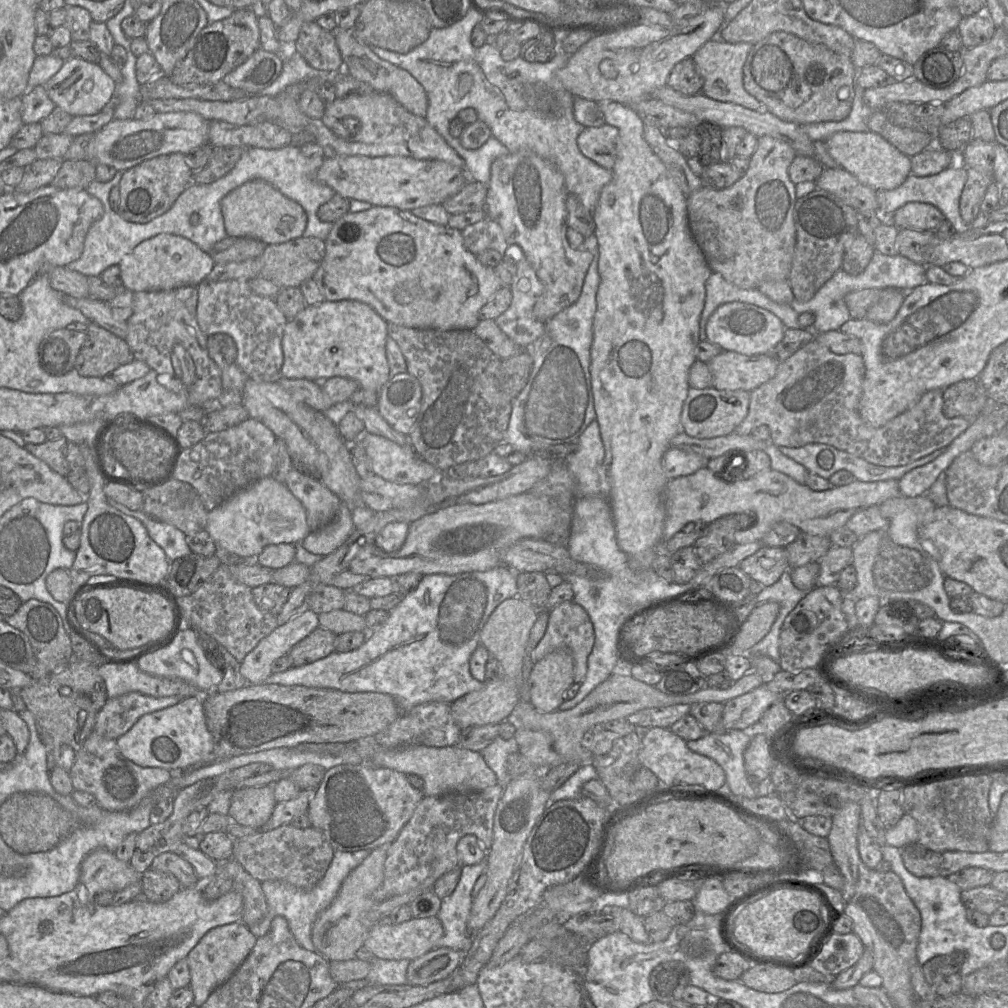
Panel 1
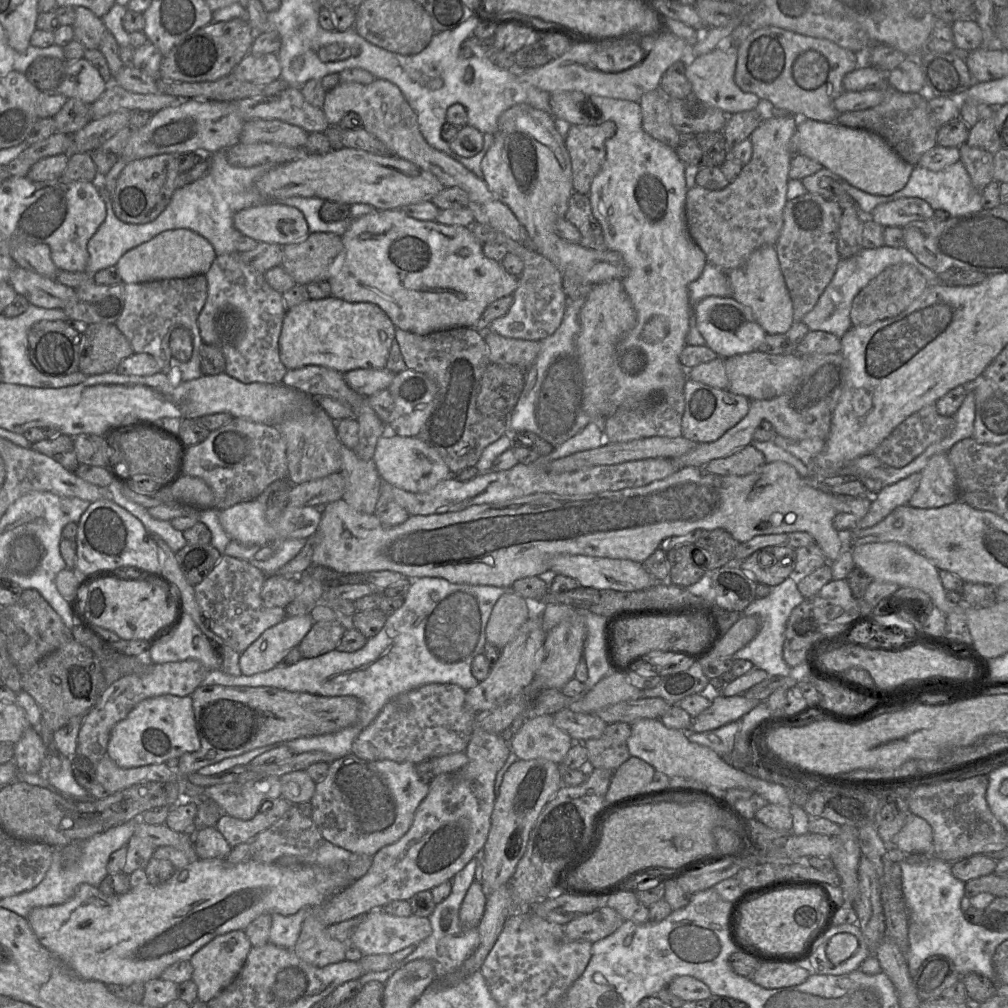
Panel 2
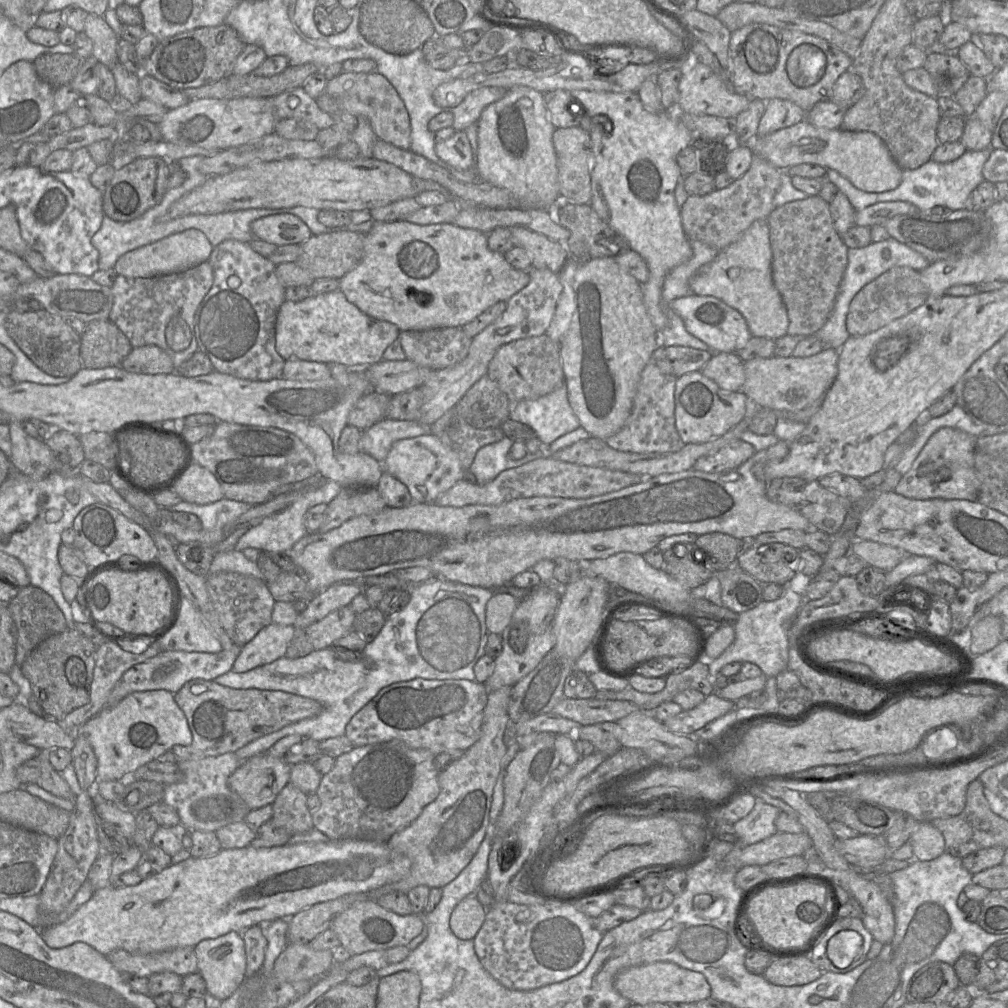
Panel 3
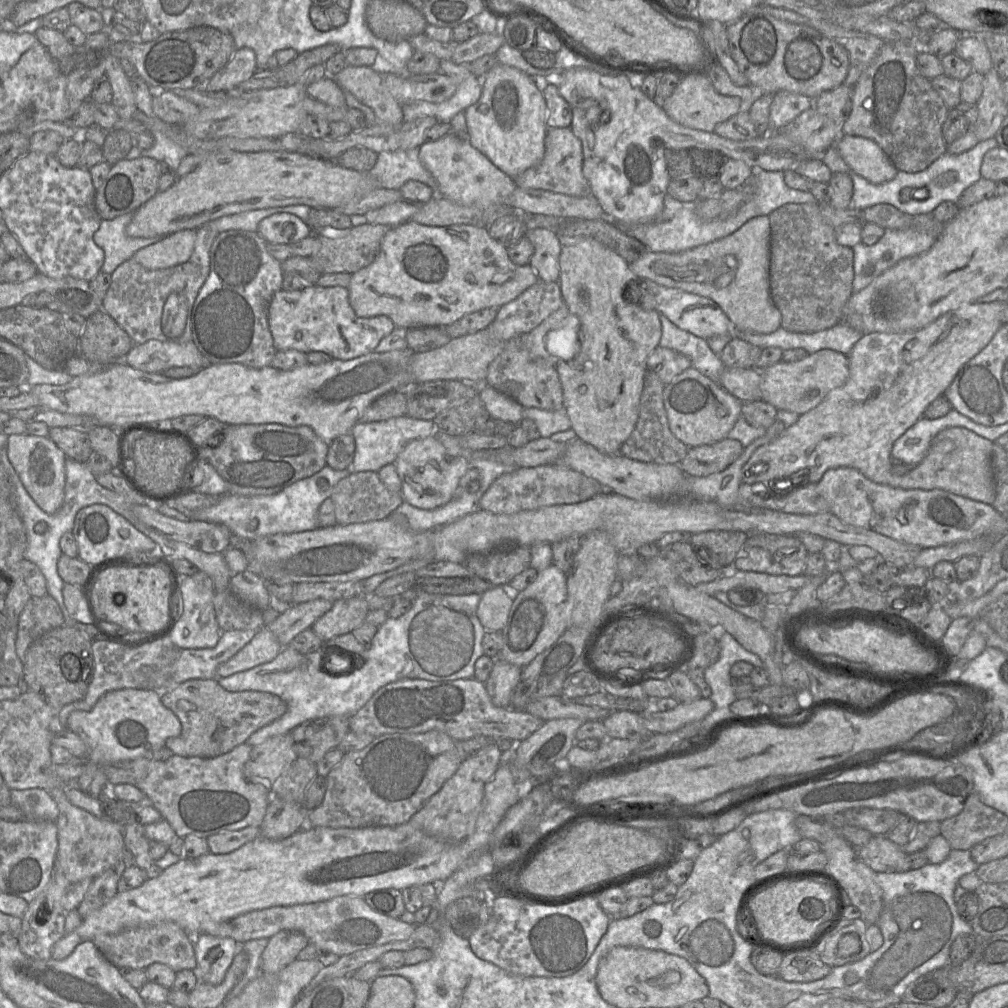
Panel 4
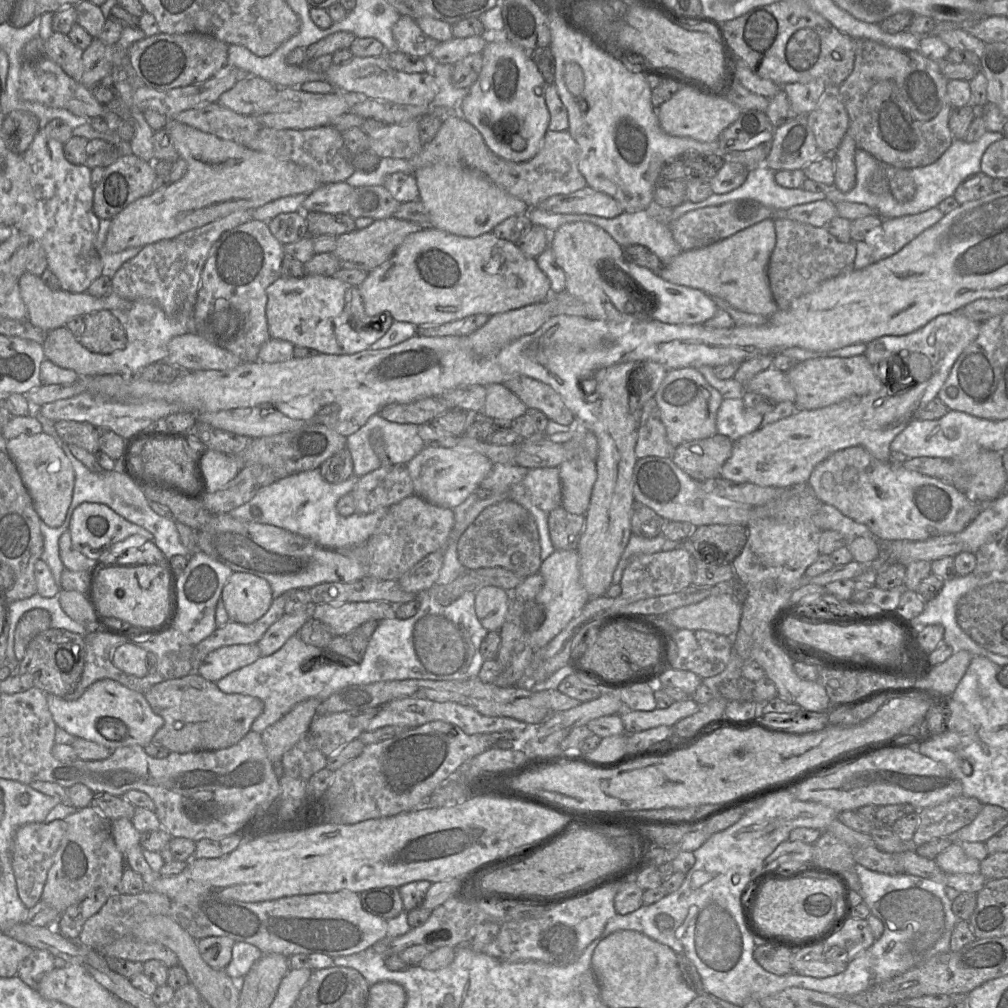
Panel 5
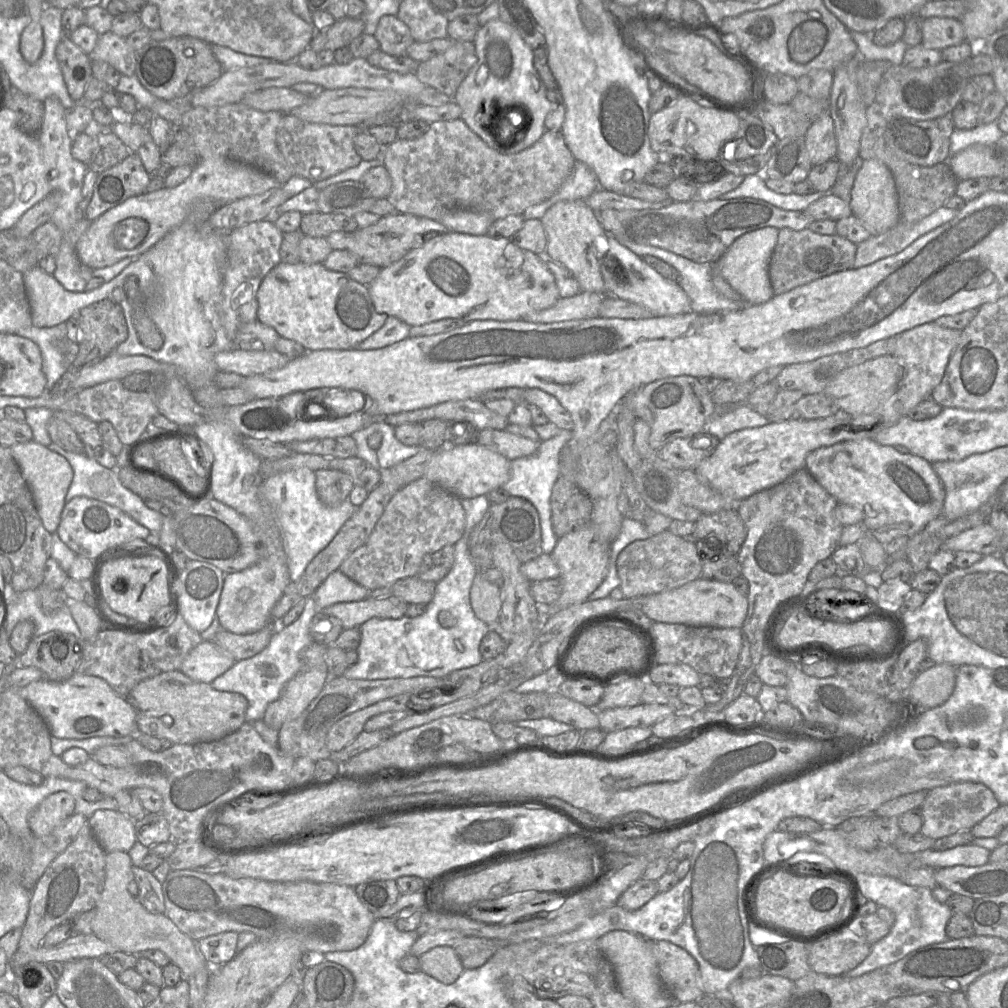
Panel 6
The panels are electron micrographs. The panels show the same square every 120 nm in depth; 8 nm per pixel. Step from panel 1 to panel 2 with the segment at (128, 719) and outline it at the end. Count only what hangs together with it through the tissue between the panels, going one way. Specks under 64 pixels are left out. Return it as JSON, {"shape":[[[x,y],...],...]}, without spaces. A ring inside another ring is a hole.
{"shape":[[[187,659],[162,664],[149,663],[149,668],[145,671],[128,674],[119,678],[105,689],[95,706],[85,715],[78,733],[76,754],[96,764],[106,754],[114,726],[125,719],[139,702],[147,698],[167,694],[180,697],[190,696],[200,686],[209,671],[213,670],[205,667],[198,660]]]}

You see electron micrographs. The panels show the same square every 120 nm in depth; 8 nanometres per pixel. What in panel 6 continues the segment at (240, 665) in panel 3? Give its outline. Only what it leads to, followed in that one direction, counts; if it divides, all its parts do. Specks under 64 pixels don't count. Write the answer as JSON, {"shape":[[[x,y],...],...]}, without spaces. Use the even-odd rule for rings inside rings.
{"shape":[[[202,640],[184,658],[179,671],[194,681],[210,684],[235,662],[235,659],[213,640]]]}

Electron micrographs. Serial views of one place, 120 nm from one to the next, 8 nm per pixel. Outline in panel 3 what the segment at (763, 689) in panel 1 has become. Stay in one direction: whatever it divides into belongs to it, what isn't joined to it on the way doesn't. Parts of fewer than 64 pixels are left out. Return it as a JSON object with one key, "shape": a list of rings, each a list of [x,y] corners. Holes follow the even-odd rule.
{"shape":[[[711,693],[696,707],[690,710],[682,710],[662,723],[673,733],[692,735],[696,730],[733,710],[734,707],[735,701],[724,699]]]}

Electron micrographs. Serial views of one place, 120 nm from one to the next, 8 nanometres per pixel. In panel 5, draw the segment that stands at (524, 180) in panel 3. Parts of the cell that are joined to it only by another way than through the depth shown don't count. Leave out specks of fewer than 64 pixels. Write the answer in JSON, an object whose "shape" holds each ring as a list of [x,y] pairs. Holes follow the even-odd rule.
{"shape":[[[511,42],[488,43],[482,57],[479,77],[468,89],[458,112],[479,131],[495,155],[511,162],[526,162],[539,152],[549,130],[550,115],[544,96],[547,83],[529,53]],[[503,121],[506,129],[505,137],[501,138],[493,126]]]}

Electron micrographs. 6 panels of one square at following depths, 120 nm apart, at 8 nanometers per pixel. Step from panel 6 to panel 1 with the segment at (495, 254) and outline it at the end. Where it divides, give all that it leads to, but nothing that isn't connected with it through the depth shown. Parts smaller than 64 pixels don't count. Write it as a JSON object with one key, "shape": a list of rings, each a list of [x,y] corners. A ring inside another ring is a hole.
{"shape":[[[375,207],[357,213],[348,212],[333,223],[332,229],[325,239],[325,256],[315,272],[313,280],[327,301],[356,300],[371,306],[387,323],[416,329],[473,330],[479,320],[480,309],[503,286],[494,268],[481,264],[476,255],[469,252],[463,242],[461,231],[433,224],[414,216],[411,211],[400,210],[395,207]]]}

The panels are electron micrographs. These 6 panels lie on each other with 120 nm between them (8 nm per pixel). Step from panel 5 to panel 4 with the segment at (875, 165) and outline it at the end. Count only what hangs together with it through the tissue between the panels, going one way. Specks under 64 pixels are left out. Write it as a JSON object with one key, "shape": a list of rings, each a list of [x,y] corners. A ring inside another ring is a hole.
{"shape":[[[995,137],[983,140],[964,153],[958,155],[945,153],[941,155],[923,171],[916,173],[898,171],[894,179],[882,184],[872,184],[853,172],[840,156],[835,145],[826,150],[822,161],[831,173],[846,173],[851,177],[853,194],[847,209],[862,211],[873,205],[888,204],[902,213],[931,215],[934,209],[942,202],[953,202],[956,204],[961,194],[982,177],[980,168],[983,158],[989,150],[995,147],[997,147]],[[886,229],[883,236],[873,245],[865,245],[862,242],[855,245],[853,249],[852,292],[857,293],[867,287],[876,277],[886,270],[895,266],[900,260],[914,257],[928,251],[934,244],[936,238],[925,232],[912,229],[891,230]]]}

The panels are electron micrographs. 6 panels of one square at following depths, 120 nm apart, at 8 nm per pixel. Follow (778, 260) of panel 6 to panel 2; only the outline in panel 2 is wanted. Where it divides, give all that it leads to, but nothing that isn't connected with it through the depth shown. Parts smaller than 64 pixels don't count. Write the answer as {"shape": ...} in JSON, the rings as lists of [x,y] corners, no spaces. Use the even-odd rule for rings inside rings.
{"shape":[[[810,192],[788,200],[784,206],[783,226],[774,246],[792,299],[794,321],[802,321],[814,308],[835,274],[841,260],[838,230],[842,214],[836,201]]]}

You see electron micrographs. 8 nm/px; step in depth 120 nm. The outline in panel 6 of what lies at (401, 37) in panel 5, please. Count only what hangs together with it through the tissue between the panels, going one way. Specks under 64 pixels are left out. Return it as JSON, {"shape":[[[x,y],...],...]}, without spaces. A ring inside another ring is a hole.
{"shape":[[[383,15],[379,19],[373,36],[380,49],[393,56],[406,56],[408,47],[415,41],[408,26],[392,15]]]}

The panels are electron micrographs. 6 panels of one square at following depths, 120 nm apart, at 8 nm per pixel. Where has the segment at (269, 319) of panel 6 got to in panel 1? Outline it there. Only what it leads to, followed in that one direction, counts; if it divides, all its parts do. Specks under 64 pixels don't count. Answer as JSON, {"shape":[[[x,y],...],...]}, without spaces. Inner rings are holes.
{"shape":[[[324,300],[319,304],[307,305],[304,310],[287,321],[283,331],[283,378],[322,382],[331,377],[341,376],[357,381],[363,390],[379,393],[390,379],[386,358],[387,324],[371,306],[356,300]]]}

